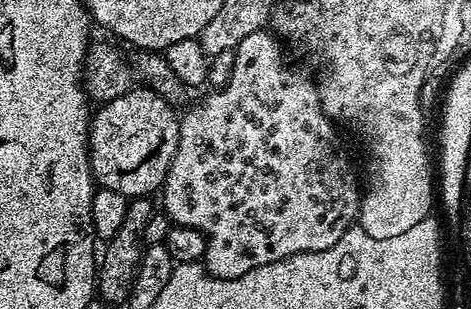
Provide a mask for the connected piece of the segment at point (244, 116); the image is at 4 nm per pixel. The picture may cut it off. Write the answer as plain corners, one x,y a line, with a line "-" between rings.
259,29
251,32
251,36
243,36
243,40
239,40
236,50
232,51
233,67
229,70
229,79
226,80
225,86
221,86
218,90
213,90
198,106
190,105
188,109
180,115
179,121
179,144
175,148
175,156
171,160
171,168
173,176
183,178
183,174
229,174
229,178
235,184
235,190
243,188
243,206
239,204
239,234
235,236
233,246
225,246
225,278
238,278
247,272
251,272
255,268
259,268
268,262
278,262
284,258
290,258
296,254
306,254
307,252
323,252
323,248
331,248
331,244
335,244
341,238
341,235
347,233
351,227
358,221
359,211
361,209
362,187
359,185
359,174
353,171
353,162
349,159
349,154
345,151
345,146
341,143
338,127
330,122
329,117
323,112
321,107
321,91
316,81
312,82
307,75
292,74
285,67
285,58
281,55
281,50
277,47
278,39
266,29

